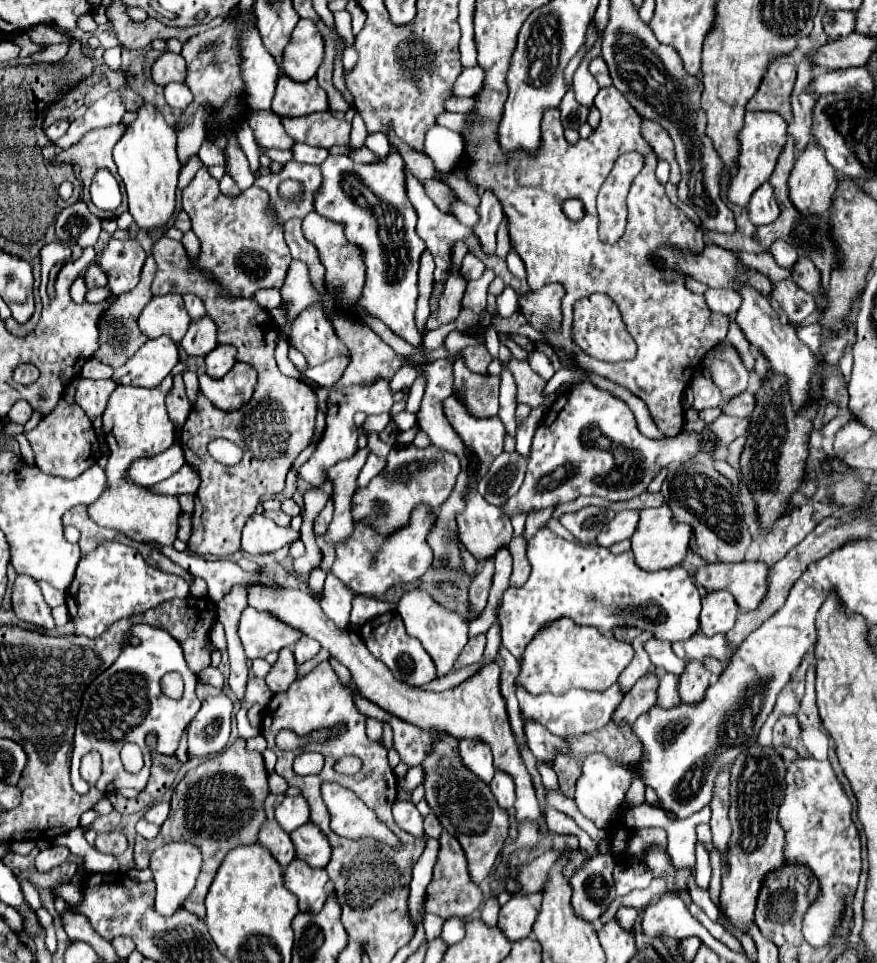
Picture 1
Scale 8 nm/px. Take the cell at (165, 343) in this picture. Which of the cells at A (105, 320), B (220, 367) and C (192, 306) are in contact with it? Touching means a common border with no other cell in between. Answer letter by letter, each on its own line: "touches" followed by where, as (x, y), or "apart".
A: touches (132, 355)
B: apart
C: apart

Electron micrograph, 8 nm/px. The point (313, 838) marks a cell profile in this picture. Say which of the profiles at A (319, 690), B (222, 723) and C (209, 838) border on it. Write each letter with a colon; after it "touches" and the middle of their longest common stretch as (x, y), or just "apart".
A: touches (315, 825)
B: apart
C: apart

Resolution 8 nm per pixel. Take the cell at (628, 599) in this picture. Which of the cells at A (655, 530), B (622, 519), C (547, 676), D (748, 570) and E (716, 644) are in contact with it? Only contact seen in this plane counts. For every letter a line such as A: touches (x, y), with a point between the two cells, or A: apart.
A: touches (646, 569)
B: touches (601, 546)
C: touches (573, 623)
D: touches (693, 580)
E: touches (685, 638)

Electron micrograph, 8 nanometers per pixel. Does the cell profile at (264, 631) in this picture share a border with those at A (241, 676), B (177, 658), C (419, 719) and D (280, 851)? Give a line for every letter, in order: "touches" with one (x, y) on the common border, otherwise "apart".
A: touches (243, 648)
B: apart
C: touches (274, 618)
D: apart

